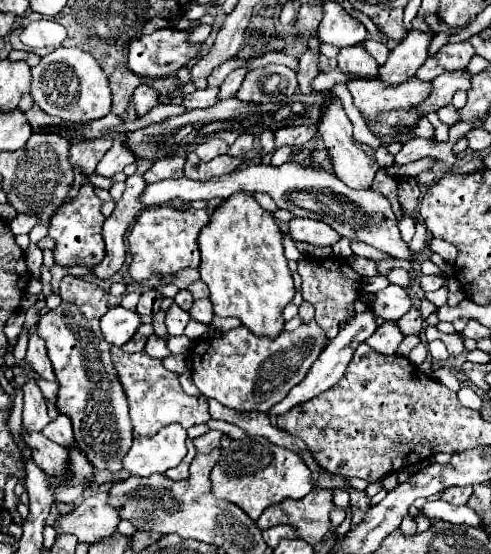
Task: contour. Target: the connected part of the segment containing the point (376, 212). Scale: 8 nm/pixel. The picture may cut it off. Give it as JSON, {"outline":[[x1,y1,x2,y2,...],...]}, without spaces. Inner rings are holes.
{"outline":[[283,163,279,167,275,165,249,165,243,169,237,169,229,175,209,179,209,181,193,181,187,177,181,179,165,179,147,185,145,193,141,195,141,201,145,207,157,207,157,205,169,205,173,199,185,199,185,201,197,201,197,199,215,199,215,197,231,197,233,193,267,193,279,209,289,211,293,217,309,217,319,219,331,225,341,237,347,239,361,239,363,243,373,245,379,251,389,253,391,257,413,261,413,253,409,251,407,243,401,239,397,229,397,217,391,211,391,203,385,195,369,189,369,191,355,191,341,183,333,173,313,167,303,167,299,163]]}

